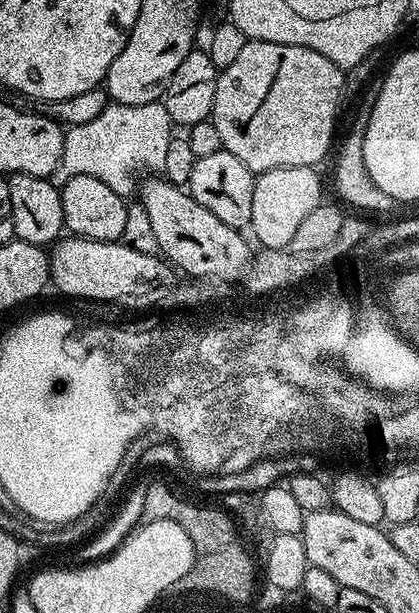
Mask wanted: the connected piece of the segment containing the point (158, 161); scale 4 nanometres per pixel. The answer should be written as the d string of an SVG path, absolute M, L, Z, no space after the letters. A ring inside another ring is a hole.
M111 102L104 112L91 122L73 125L66 129L61 162L53 177L54 183L62 186L65 182L69 182L69 178L77 178L77 174L89 174L89 178L101 178L105 186L117 190L117 194L121 194L124 198L130 197L130 192L135 188L135 179L142 172L149 172L145 174L162 173L165 166L165 153L169 150L169 142L173 138L171 131L173 131L173 125L169 118L169 110L165 110L161 102L141 106L125 106Z

